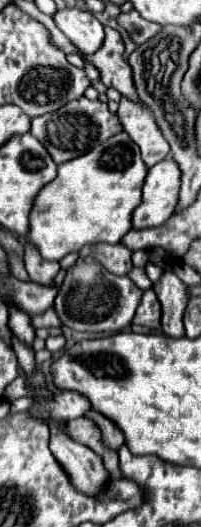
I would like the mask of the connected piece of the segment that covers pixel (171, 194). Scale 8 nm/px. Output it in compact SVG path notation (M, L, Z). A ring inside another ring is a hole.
M165 159L149 169L143 183L143 201L133 213L133 227L163 225L177 209L181 171L173 159Z

